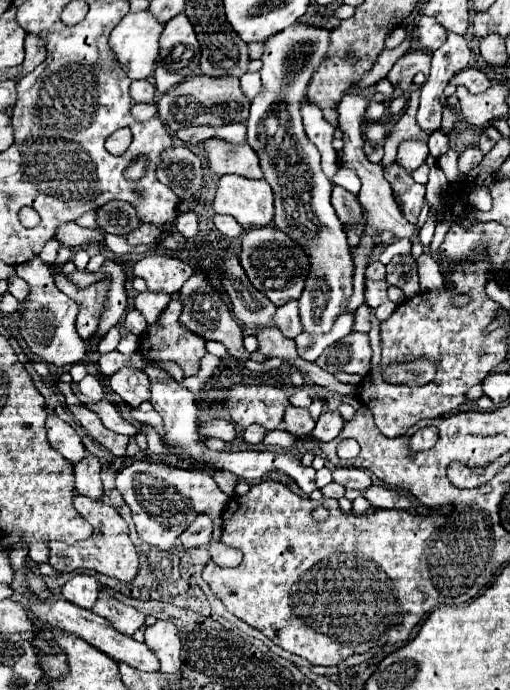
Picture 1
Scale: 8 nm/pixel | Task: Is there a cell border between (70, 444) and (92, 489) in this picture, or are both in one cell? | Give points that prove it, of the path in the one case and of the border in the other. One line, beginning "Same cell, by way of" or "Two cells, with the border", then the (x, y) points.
Two cells, with the border (73, 464), (75, 464), (75, 462), (80, 462), (83, 458), (85, 458), (85, 456), (90, 455), (90, 453)

